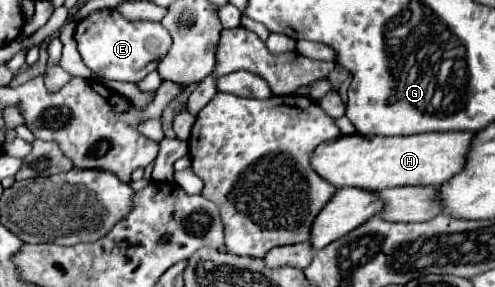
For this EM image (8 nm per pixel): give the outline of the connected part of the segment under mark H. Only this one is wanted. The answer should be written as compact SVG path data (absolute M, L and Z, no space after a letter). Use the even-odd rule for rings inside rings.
M425 132L413 136L341 136L339 140L323 142L311 164L319 176L325 176L327 182L333 182L337 188L355 186L363 190L385 190L407 184L423 184L423 186L441 186L451 180L451 176L463 170L463 162L467 160L471 138L475 132ZM427 176L447 176L447 178L427 178Z

